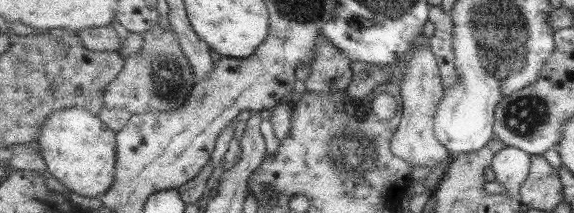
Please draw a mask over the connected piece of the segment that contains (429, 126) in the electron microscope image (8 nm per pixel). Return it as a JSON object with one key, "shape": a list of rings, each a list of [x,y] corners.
{"shape":[[[420,35],[418,39],[414,39],[409,49],[410,60],[405,63],[406,79],[401,81],[403,121],[392,140],[391,148],[398,157],[411,163],[413,169],[420,166],[434,167],[448,157],[454,158],[451,151],[435,135],[436,110],[444,97],[446,87],[436,55],[432,51],[426,35]]]}

